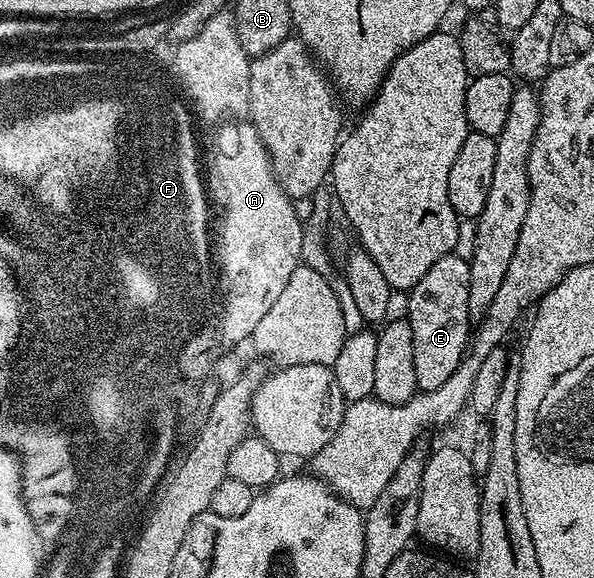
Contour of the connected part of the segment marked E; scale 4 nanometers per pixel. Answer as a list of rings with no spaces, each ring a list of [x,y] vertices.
[[[454,253],[446,255],[436,261],[409,292],[406,319],[413,329],[413,370],[417,373],[419,391],[441,389],[467,352],[473,334],[468,306],[469,271],[468,260]]]

